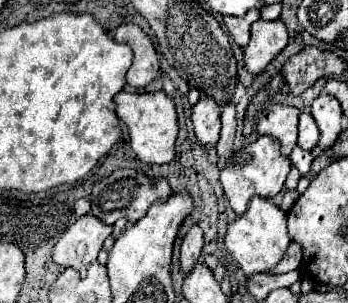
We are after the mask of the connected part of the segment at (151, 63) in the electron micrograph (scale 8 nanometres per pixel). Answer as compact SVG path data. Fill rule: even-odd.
M119 25L115 31L115 41L127 43L133 53L133 65L127 71L127 85L145 87L159 75L159 55L153 47L153 41L143 33L139 25Z

